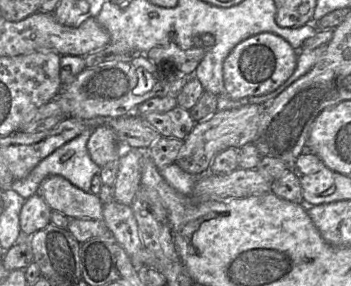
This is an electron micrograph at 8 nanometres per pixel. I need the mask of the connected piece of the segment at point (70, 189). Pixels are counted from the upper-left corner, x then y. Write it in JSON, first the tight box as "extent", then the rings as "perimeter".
{"extent":[37,175,103,219],"perimeter":[[[60,175],[45,178],[37,193],[52,211],[58,211],[69,219],[103,219],[103,203],[98,195],[75,187]]]}

